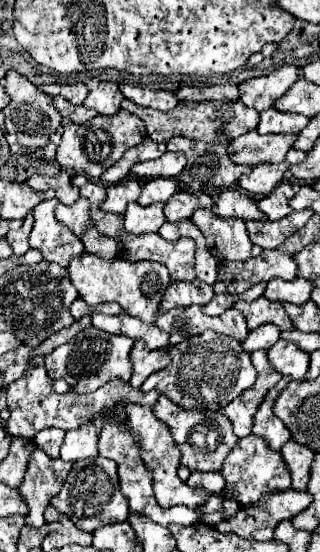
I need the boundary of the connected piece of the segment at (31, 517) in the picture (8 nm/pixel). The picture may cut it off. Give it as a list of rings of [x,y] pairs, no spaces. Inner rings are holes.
[[[36,448],[30,454],[26,476],[18,488],[22,500],[28,504],[26,514],[26,526],[40,528],[44,526],[44,510],[48,506],[48,500],[60,492],[68,472],[72,468],[72,462],[64,460],[52,460],[48,458],[40,448]]]

